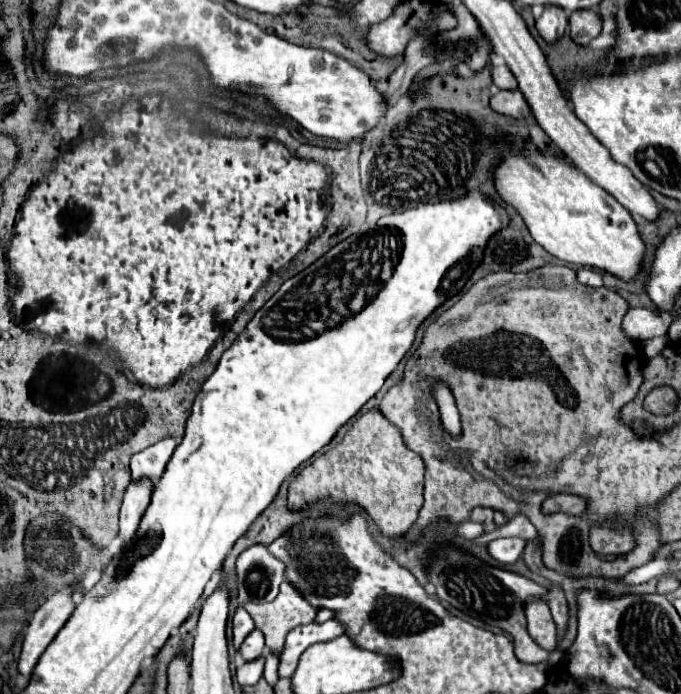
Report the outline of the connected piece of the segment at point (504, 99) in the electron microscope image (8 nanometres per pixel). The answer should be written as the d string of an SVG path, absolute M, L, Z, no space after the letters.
M517 89L515 91L499 91L497 95L493 95L491 97L491 109L501 113L501 115L513 117L513 119L523 119L531 113L527 99Z

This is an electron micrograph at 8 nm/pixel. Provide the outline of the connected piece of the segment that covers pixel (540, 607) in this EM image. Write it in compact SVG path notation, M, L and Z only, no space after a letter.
M531 598L526 606L527 630L531 639L539 647L547 651L555 651L555 621L551 619L547 602Z

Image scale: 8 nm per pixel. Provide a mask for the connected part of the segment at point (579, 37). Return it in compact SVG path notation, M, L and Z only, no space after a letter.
M575 11L569 17L569 33L577 45L589 45L601 33L601 21L593 11Z

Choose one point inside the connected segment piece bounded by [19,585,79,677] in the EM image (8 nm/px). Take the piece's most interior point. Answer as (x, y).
(47, 621)

